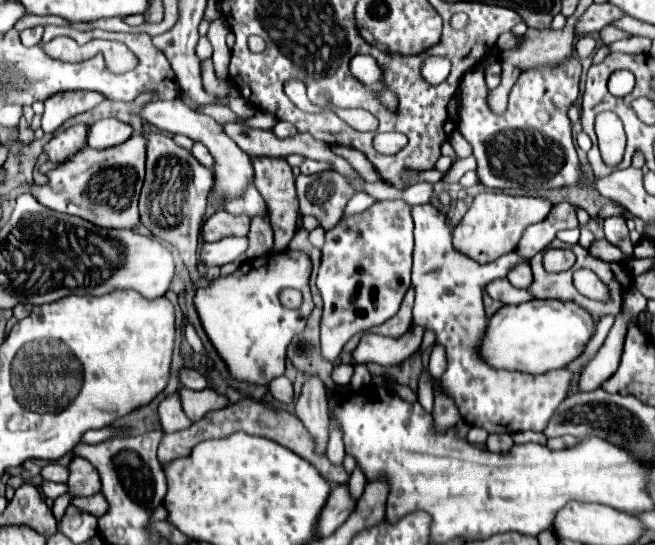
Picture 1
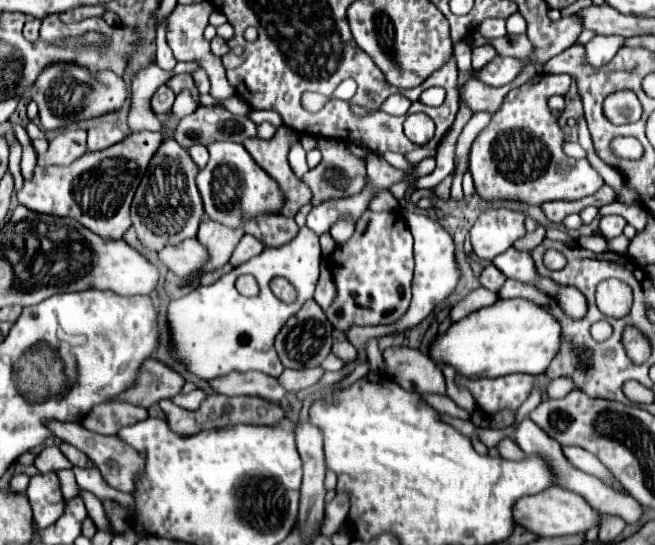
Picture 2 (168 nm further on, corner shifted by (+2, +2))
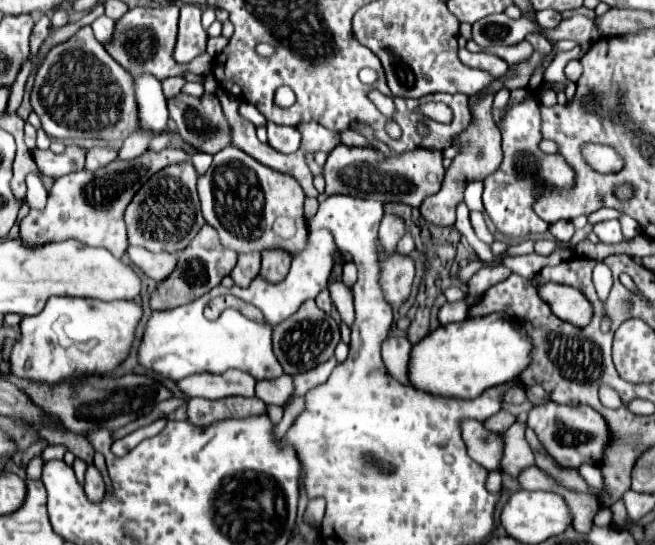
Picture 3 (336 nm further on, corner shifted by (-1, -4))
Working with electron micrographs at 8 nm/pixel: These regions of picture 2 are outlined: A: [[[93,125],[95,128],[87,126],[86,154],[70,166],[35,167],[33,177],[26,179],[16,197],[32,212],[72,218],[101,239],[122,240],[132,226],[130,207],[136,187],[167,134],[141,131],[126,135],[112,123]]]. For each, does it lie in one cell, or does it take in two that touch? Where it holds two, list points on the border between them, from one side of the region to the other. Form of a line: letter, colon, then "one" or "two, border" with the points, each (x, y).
A: two, border (126, 135), (123, 139), (107, 148), (87, 151)

